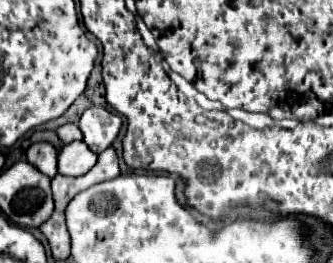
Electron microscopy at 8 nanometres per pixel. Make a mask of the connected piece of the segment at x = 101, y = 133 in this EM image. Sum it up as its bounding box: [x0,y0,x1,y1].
[79,107,121,153]

